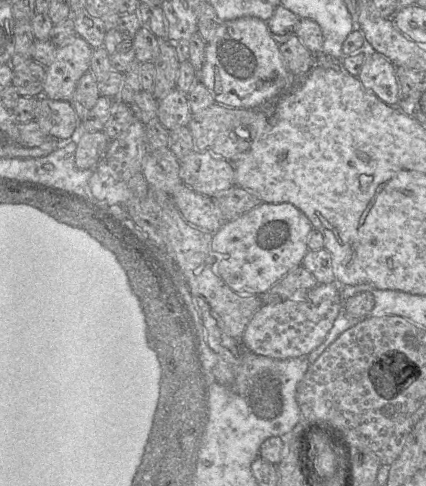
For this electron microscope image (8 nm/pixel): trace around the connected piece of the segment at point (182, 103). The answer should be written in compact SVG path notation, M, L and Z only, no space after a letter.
M178 88L158 100L157 118L168 131L183 126L187 127L191 116L187 94Z

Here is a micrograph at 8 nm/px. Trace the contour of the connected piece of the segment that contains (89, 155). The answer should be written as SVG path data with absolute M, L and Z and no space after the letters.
M103 131L78 133L75 158L77 167L88 169L96 166L104 156L110 141Z

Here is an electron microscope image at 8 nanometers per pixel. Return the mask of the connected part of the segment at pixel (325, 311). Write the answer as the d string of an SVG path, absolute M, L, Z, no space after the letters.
M337 282L317 284L280 303L263 303L245 329L244 346L254 354L279 360L307 356L323 342L341 308L341 286Z

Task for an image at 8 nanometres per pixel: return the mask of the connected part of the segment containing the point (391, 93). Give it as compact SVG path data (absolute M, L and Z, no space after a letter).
M368 51L368 56L357 76L363 86L390 106L400 102L400 86L396 66L383 54Z

